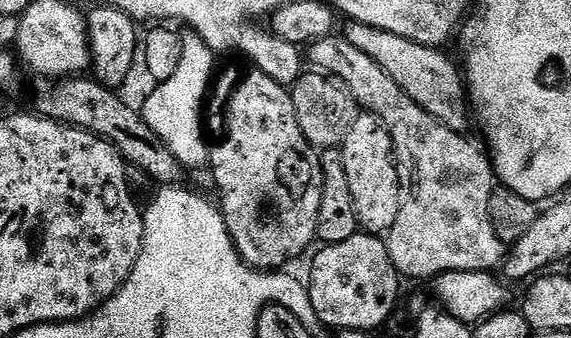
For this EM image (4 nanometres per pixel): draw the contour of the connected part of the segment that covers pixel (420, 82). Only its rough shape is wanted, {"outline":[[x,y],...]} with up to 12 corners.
{"outline":[[369,25],[346,36],[450,131],[467,134],[461,66]]}

